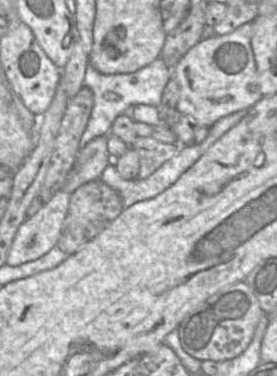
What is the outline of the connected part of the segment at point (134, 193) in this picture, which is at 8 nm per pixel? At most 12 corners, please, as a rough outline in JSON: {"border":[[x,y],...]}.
{"border":[[240,110],[209,127],[202,143],[178,152],[144,179],[123,179],[113,165],[100,179],[124,208],[174,184],[215,141],[245,116]]}

